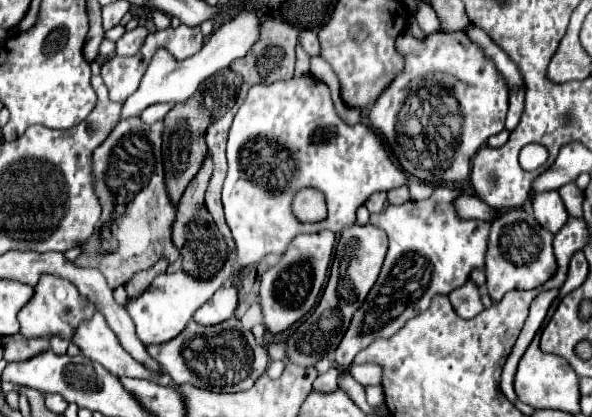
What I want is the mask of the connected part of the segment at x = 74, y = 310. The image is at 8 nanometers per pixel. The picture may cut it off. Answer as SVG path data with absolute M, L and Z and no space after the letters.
M45 274L39 278L39 282L35 284L33 290L35 290L35 294L31 296L31 302L27 302L27 306L23 306L23 310L17 316L23 336L37 338L37 336L61 334L67 340L71 340L79 322L91 318L95 312L95 306L89 300L85 302L85 298L79 294L79 290L71 282L67 282L65 278Z

